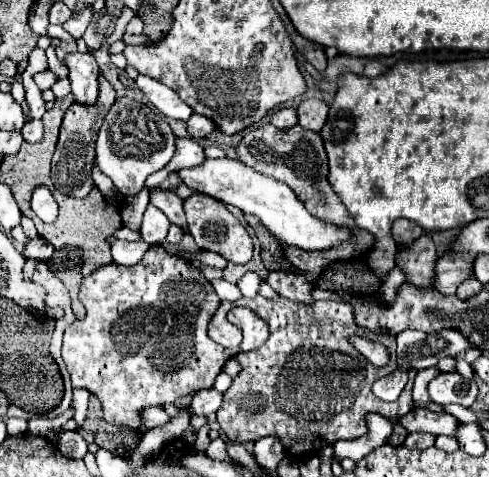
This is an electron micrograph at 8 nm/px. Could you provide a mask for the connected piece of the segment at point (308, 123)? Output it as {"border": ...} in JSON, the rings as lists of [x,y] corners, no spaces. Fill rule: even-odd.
{"border":[[[307,99],[301,101],[297,107],[297,115],[299,115],[299,125],[305,129],[311,129],[315,133],[321,131],[321,127],[327,121],[327,103],[321,99]]]}

